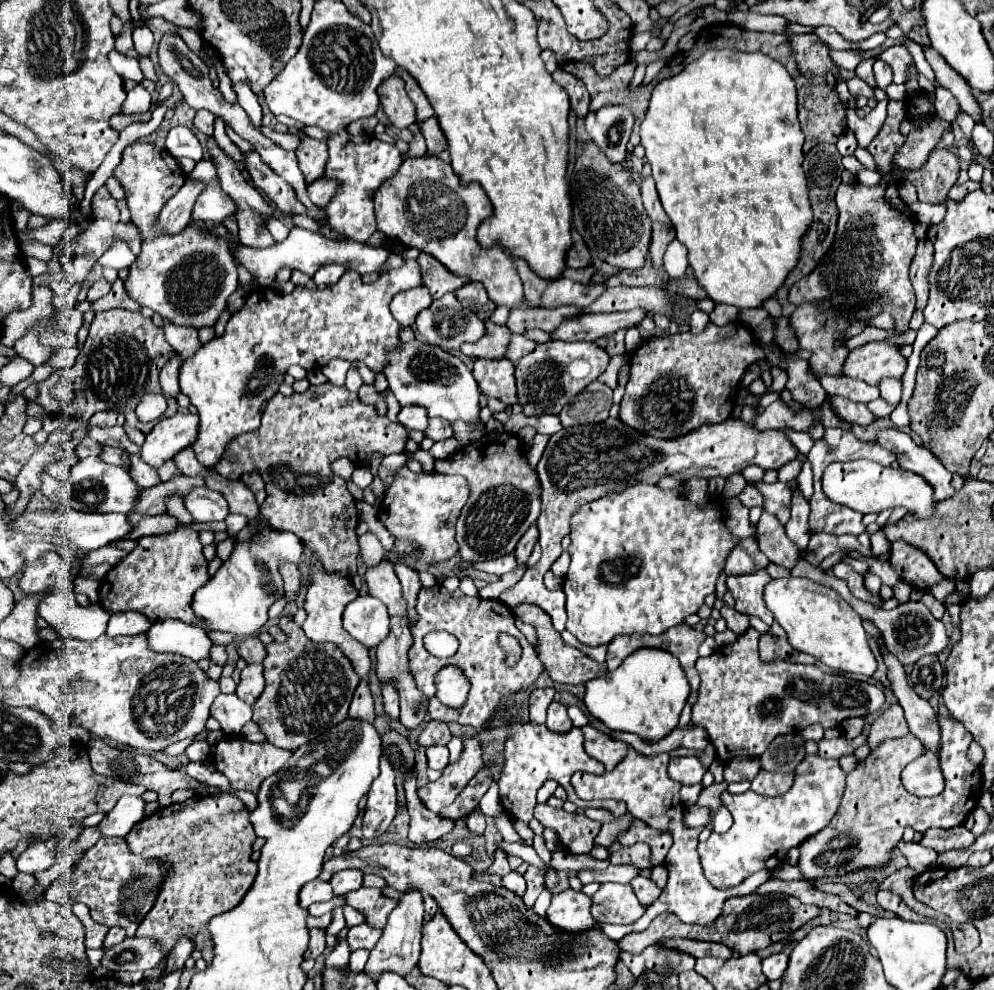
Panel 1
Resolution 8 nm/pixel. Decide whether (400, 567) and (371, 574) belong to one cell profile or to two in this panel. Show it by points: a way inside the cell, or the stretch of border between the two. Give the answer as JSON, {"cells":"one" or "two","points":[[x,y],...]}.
{"cells":"two","points":[[393,562],[396,576],[400,579],[400,584],[402,585],[404,598],[407,600],[409,621]]}

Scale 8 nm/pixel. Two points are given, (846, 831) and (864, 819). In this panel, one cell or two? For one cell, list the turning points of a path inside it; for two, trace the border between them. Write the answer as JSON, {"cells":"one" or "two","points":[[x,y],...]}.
{"cells":"one","points":[[853,823]]}

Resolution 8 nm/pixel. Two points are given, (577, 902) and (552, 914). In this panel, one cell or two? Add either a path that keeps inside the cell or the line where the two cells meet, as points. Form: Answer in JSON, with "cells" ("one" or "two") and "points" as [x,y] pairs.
{"cells":"one","points":[[567,917]]}

